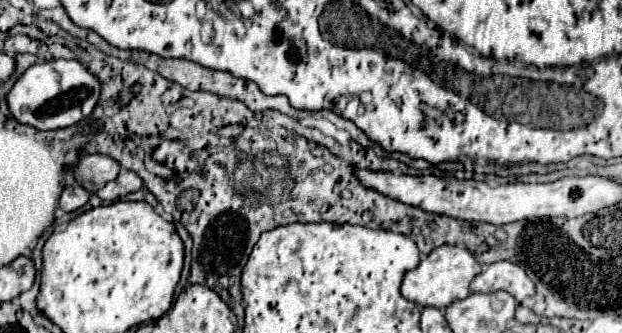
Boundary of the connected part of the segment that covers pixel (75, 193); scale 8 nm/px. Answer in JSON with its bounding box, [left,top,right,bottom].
[60,185,90,211]

